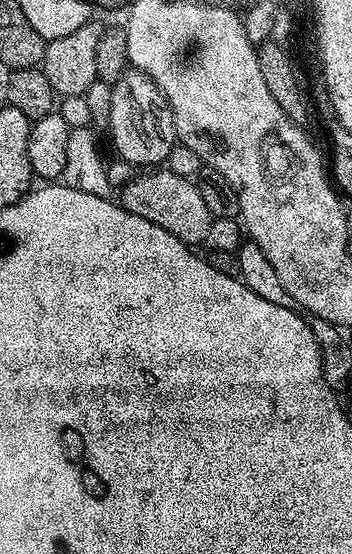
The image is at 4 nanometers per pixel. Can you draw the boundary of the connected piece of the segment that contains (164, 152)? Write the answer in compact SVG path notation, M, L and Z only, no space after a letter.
M130 69L112 86L112 104L107 128L115 154L140 169L161 166L176 146L176 126L164 95L144 72Z

